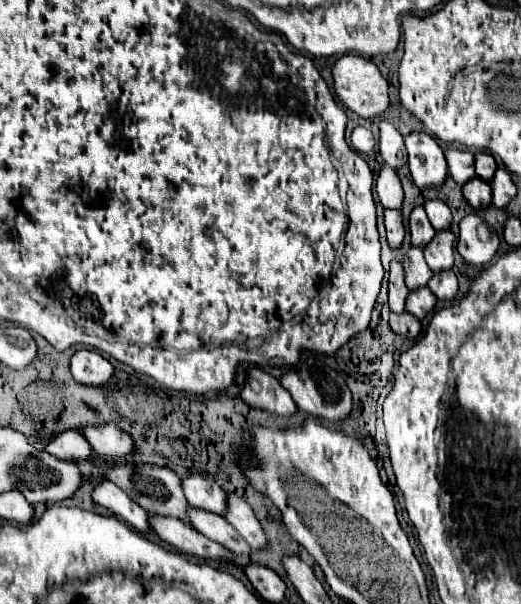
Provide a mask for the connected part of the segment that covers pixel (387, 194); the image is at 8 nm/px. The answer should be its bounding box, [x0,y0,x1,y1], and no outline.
[376,164,404,208]

